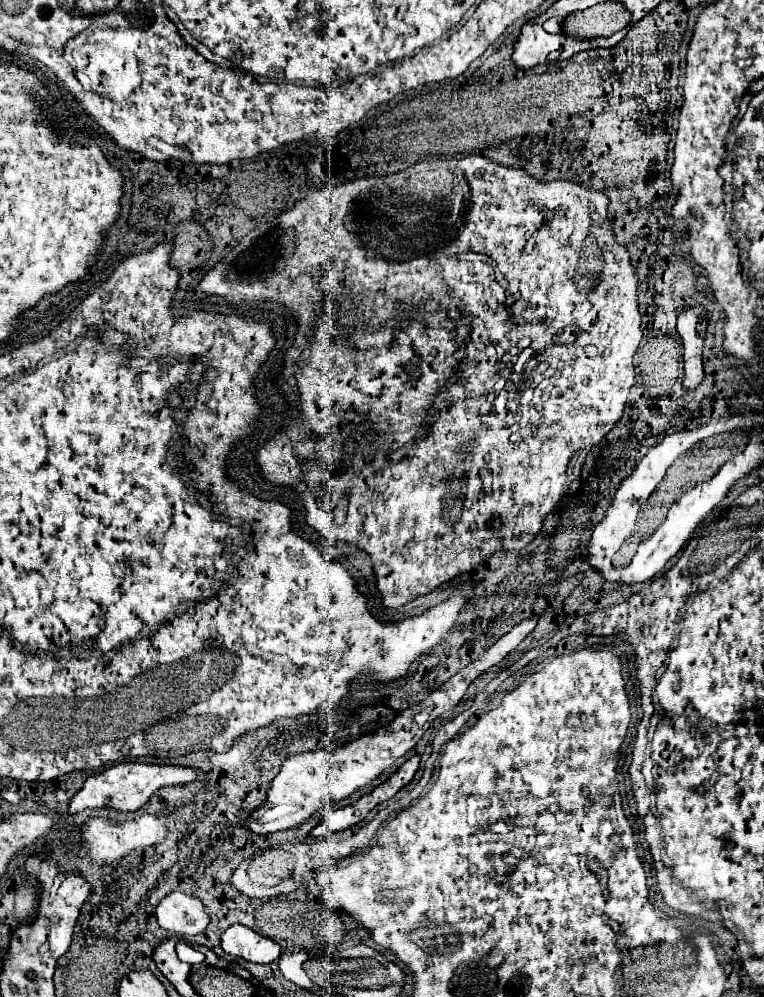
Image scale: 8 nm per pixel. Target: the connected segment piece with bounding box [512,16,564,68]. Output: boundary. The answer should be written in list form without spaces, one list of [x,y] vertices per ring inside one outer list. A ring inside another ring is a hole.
[[[538,16],[522,28],[522,34],[520,34],[520,38],[514,46],[514,54],[512,54],[512,60],[518,68],[532,68],[536,64],[550,62],[548,56],[562,48],[564,40],[558,40],[558,36],[548,34],[540,24],[542,22]]]

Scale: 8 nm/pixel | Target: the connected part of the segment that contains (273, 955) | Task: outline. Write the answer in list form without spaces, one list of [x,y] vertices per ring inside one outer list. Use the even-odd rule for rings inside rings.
[[[234,924],[224,930],[220,936],[220,946],[226,954],[256,964],[270,964],[280,956],[280,946],[274,940],[264,938],[242,924]]]

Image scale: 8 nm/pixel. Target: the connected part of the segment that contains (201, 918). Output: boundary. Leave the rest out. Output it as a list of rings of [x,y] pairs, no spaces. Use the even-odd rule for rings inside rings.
[[[170,892],[156,906],[156,920],[160,928],[174,936],[182,936],[182,926],[202,926],[210,924],[210,916],[204,912],[204,904],[196,896],[186,896],[182,892]]]

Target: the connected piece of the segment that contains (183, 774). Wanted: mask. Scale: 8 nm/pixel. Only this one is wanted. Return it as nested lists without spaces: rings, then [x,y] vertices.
[[[120,762],[112,768],[90,776],[84,782],[84,788],[70,800],[68,814],[74,816],[86,808],[114,808],[120,812],[136,812],[142,808],[148,798],[162,786],[176,786],[192,782],[200,776],[198,770],[192,768],[178,768],[178,766],[158,766],[158,764],[138,764],[138,762]]]

